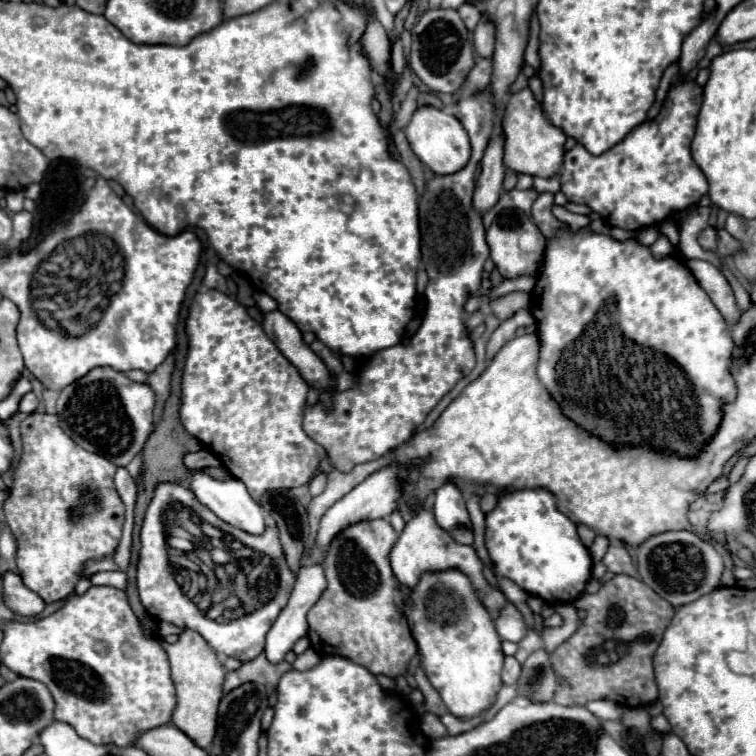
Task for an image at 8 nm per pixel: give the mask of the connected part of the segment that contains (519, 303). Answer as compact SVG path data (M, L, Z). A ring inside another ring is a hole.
M511 292L511 294L505 294L501 298L495 298L491 300L491 310L493 314L499 318L499 320L507 320L511 318L517 310L521 308L529 308L529 294L525 292Z

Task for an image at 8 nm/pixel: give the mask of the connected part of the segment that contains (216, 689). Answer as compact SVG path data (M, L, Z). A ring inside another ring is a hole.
M183 628L179 640L175 644L161 642L167 650L169 664L171 664L171 678L177 690L177 708L173 712L173 724L183 730L197 746L207 748L213 742L213 734L217 730L217 710L223 698L223 682L225 682L225 668L219 662L215 650L201 638L201 634Z

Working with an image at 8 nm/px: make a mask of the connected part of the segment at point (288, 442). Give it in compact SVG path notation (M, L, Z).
M203 290L195 296L187 318L187 336L189 354L179 408L185 430L201 440L223 462L227 472L247 486L255 502L261 502L261 496L269 490L289 490L307 484L325 458L325 450L303 432L301 422L309 386L297 368L277 350L261 324L239 302L217 290Z

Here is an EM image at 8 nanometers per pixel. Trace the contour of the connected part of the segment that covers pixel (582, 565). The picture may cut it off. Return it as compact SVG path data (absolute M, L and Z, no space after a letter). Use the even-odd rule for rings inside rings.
M517 490L501 496L497 506L485 516L485 548L497 576L513 580L527 594L537 596L551 606L575 602L585 592L585 584L591 580L591 554L583 546L575 522L557 510L557 500L549 494L549 490Z

